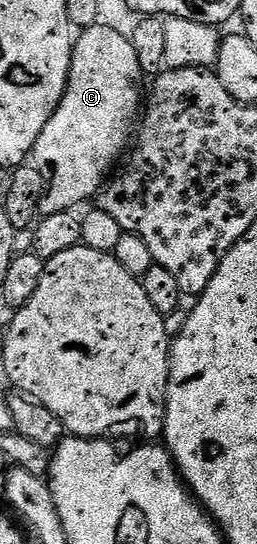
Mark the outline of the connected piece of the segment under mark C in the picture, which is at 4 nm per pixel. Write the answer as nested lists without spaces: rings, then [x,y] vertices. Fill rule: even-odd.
[[[103,25],[86,27],[83,35],[74,39],[67,91],[37,136],[33,165],[43,177],[41,210],[47,216],[74,211],[104,189],[107,173],[122,156],[127,141],[132,141],[141,114],[139,81],[144,81],[145,75],[134,44],[126,33]]]

